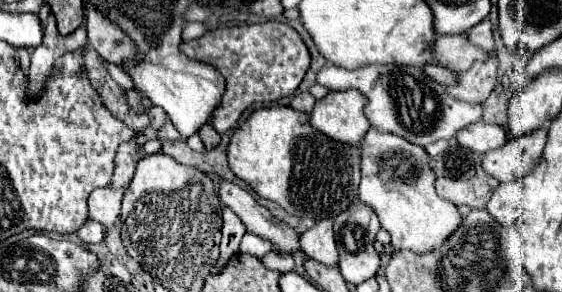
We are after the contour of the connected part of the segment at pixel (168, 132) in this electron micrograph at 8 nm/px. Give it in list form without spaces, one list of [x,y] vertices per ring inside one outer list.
[[[170,120],[167,121],[166,125],[162,128],[162,131],[158,133],[158,138],[162,141],[167,140],[179,140],[179,141],[186,141],[186,138],[182,137],[177,129],[174,127]]]

